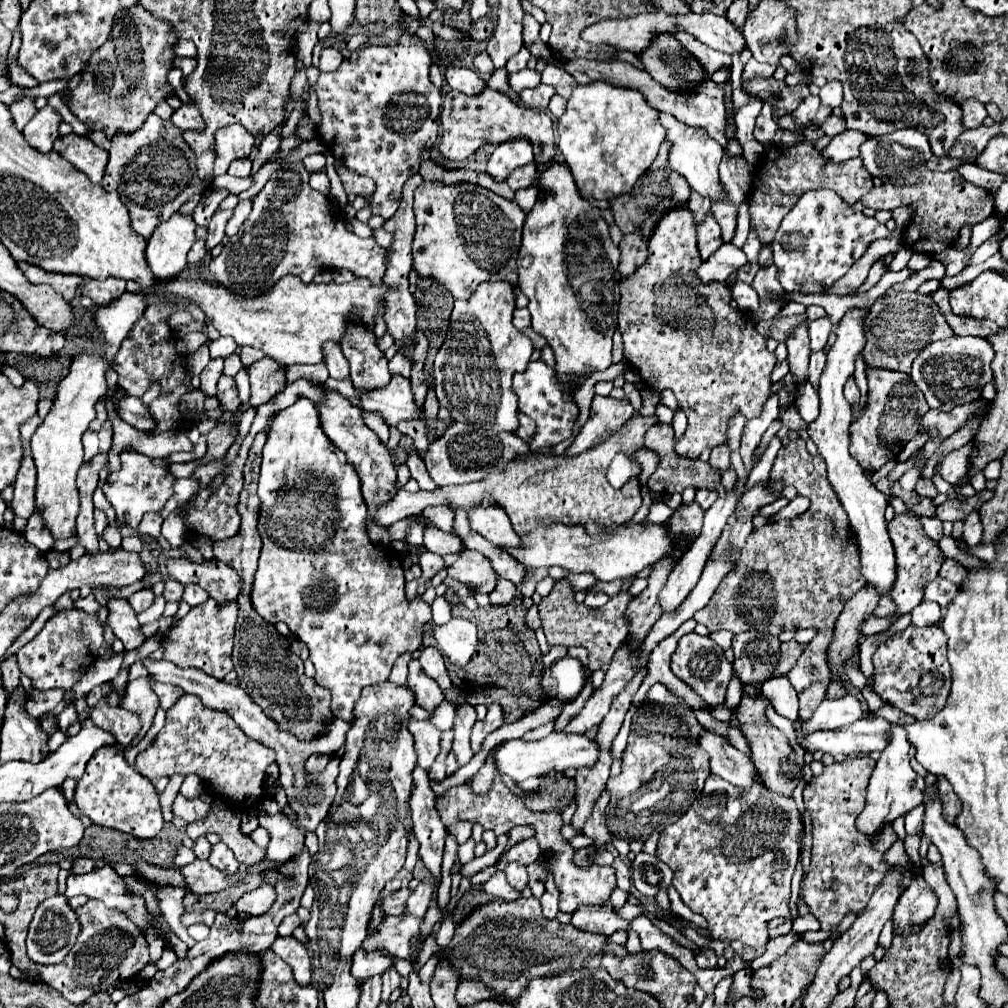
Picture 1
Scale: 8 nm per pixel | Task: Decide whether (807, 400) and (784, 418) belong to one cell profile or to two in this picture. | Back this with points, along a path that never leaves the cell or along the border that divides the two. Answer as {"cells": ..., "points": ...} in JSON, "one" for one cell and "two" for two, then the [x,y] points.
{"cells":"two","points":[[794,403],[796,403],[796,405],[798,406],[800,415],[803,417],[803,420],[809,423]]}

